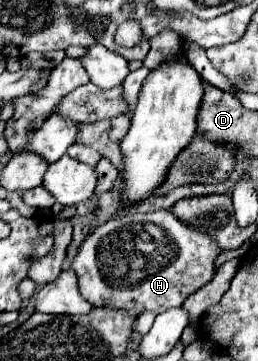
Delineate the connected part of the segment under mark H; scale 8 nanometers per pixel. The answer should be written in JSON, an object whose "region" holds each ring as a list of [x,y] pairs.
{"region":[[[157,210],[151,214],[127,212],[123,216],[113,216],[107,224],[99,226],[91,236],[85,238],[71,262],[71,270],[77,274],[79,294],[93,306],[127,310],[131,316],[139,316],[147,310],[161,314],[163,310],[181,306],[187,296],[213,280],[215,260],[219,254],[221,248],[203,228],[179,222],[179,218],[171,210]]]}

